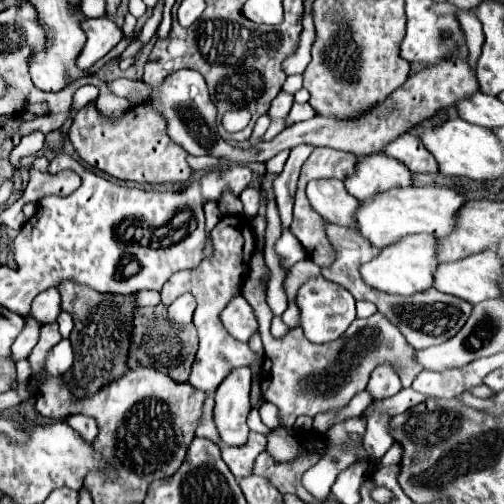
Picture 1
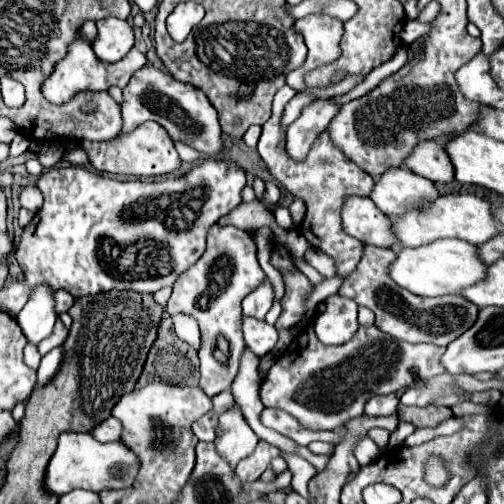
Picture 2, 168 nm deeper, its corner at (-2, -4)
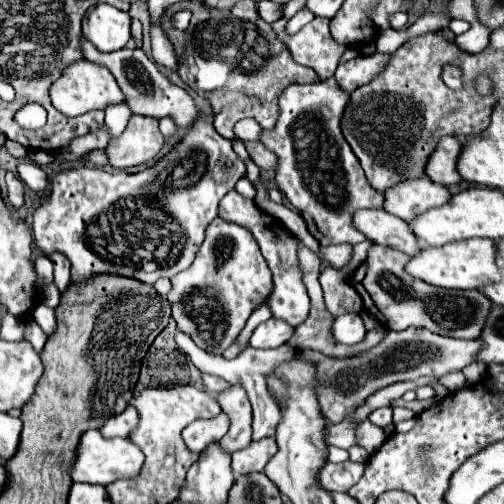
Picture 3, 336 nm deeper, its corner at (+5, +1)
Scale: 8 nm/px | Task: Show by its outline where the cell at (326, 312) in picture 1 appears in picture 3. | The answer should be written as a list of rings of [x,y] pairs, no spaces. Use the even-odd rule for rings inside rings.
[[[342,313],[342,315],[334,317],[334,321],[332,321],[332,337],[338,343],[354,345],[354,343],[362,341],[364,335],[366,335],[366,329],[364,329],[364,323],[362,323],[358,313]]]

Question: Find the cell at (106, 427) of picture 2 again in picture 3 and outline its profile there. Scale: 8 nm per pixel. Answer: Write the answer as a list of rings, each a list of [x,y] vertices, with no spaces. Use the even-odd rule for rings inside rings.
[[[126,407],[124,413],[114,415],[112,419],[106,421],[106,425],[102,425],[100,433],[104,437],[128,437],[128,433],[138,425],[138,413],[134,407]]]

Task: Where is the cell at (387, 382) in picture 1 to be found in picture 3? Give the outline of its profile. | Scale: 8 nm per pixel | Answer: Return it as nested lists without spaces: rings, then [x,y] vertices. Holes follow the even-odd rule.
[[[380,407],[376,411],[372,411],[372,415],[368,417],[372,423],[376,423],[378,427],[386,427],[392,423],[392,407]]]

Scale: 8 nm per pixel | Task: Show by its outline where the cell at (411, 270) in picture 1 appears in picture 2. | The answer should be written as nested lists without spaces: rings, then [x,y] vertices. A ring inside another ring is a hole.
[[[437,240],[419,248],[403,248],[391,264],[391,278],[419,296],[445,296],[459,294],[461,290],[483,282],[487,278],[487,266],[479,260],[475,244],[465,240]]]

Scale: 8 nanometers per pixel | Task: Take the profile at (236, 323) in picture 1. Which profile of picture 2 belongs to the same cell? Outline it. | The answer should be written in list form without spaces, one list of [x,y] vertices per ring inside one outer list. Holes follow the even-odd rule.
[[[243,316],[243,334],[245,334],[245,344],[257,356],[265,356],[277,344],[277,330],[271,324],[257,318]]]

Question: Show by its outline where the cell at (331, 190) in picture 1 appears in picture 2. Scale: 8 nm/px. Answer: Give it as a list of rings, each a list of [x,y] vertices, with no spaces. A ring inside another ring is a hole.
[[[347,198],[343,204],[341,218],[345,232],[361,240],[363,244],[373,244],[381,248],[401,248],[399,240],[393,236],[393,222],[379,208],[375,208],[371,198]]]

